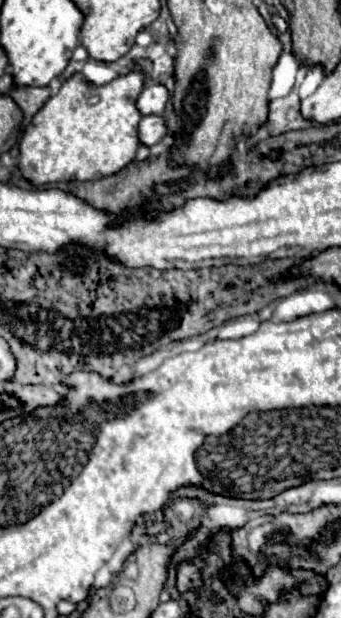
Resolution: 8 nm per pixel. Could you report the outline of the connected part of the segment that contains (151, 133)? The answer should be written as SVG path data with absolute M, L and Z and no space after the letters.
M151 114L151 116L143 116L139 122L139 142L153 146L163 138L163 132L167 132L167 124L163 116Z

